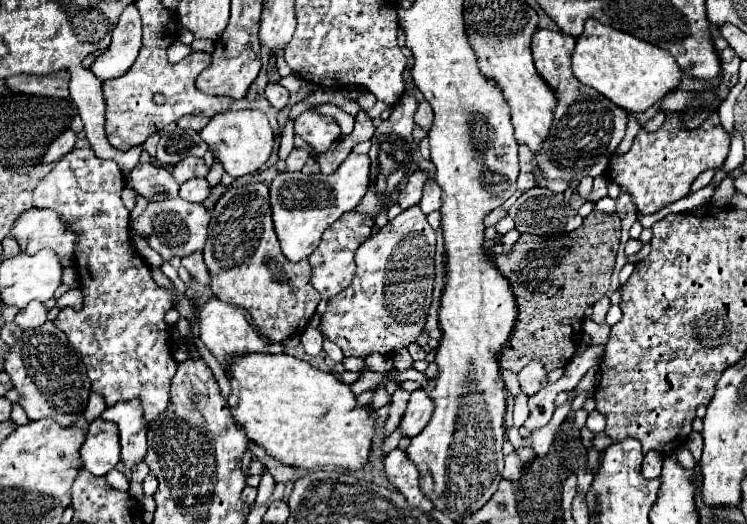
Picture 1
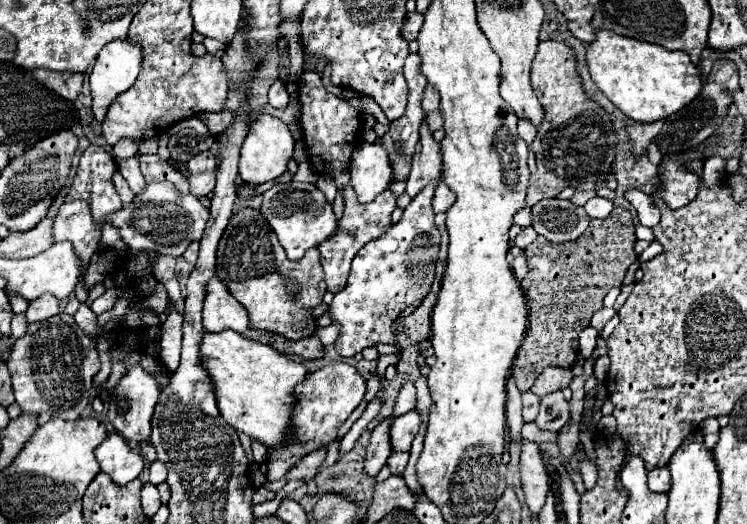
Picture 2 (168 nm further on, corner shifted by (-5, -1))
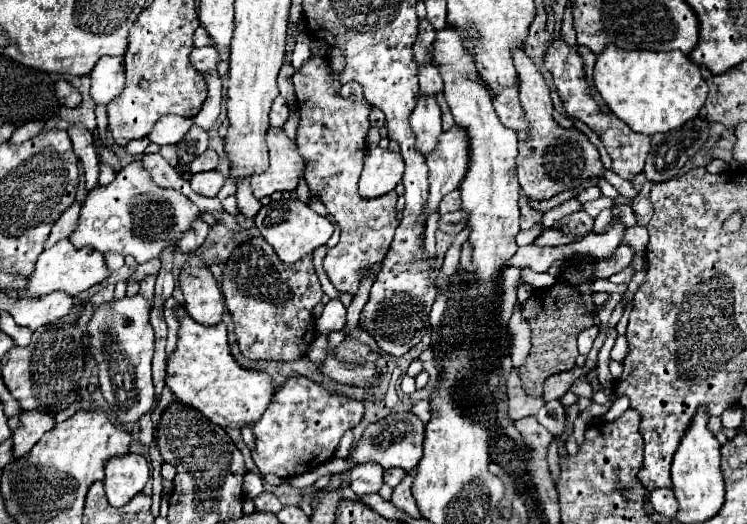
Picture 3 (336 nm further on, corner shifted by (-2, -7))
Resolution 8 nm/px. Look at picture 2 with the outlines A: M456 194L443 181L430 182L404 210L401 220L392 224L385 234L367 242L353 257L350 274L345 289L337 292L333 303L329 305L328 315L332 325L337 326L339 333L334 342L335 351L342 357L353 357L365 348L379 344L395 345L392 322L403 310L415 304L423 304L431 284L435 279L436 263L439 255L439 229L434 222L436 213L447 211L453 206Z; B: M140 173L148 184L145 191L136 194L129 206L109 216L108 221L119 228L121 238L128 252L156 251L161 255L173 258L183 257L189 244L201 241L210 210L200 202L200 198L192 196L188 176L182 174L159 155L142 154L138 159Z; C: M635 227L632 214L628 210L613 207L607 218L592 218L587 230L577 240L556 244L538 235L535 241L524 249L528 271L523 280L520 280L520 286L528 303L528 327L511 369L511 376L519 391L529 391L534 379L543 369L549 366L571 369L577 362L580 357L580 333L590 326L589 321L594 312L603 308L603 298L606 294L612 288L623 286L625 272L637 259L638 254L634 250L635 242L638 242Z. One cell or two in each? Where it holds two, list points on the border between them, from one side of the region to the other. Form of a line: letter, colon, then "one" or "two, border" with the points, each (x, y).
A: two, border (438, 182), (434, 187), (431, 198), (432, 209), (436, 212)
B: two, border (148, 182), (166, 180), (179, 191), (189, 193)
C: one

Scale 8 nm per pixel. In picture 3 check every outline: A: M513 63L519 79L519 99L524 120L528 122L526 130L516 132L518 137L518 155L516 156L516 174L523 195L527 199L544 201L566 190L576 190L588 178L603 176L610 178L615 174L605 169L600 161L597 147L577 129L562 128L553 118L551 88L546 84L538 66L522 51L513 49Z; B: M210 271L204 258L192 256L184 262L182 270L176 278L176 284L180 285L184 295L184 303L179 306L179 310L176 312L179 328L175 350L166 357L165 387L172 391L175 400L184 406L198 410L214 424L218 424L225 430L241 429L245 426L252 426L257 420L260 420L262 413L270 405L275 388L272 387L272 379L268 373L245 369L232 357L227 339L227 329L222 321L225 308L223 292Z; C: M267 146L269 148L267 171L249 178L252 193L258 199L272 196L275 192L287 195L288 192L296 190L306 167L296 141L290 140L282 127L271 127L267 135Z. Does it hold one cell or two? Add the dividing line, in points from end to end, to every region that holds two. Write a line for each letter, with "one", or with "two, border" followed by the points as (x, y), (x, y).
A: one
B: two, border (181, 306), (193, 319), (203, 325), (213, 325), (221, 321)
C: one

